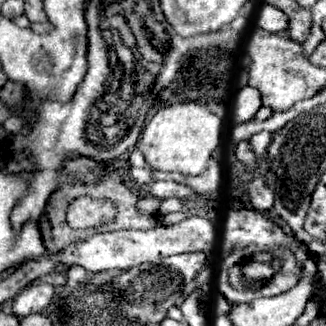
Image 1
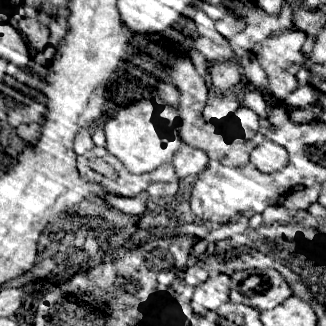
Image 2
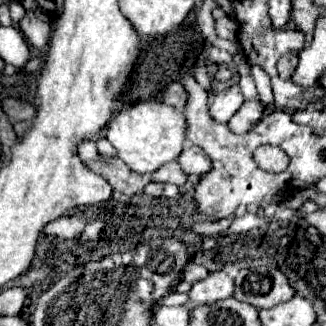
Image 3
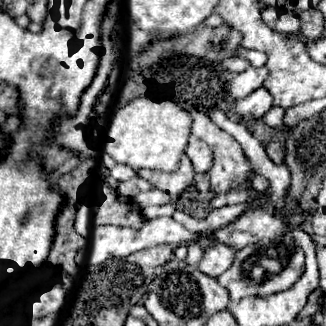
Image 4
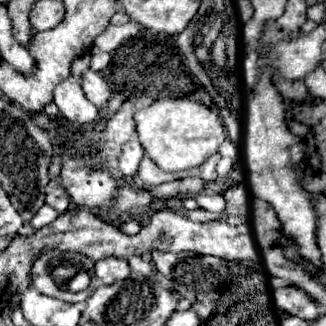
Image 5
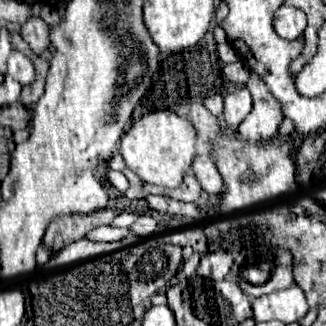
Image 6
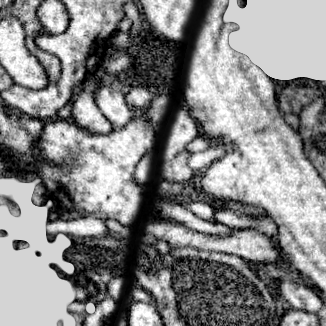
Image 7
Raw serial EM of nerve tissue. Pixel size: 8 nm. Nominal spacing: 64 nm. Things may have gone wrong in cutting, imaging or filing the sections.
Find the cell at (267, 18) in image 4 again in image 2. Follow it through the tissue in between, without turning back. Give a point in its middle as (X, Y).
(271, 0)

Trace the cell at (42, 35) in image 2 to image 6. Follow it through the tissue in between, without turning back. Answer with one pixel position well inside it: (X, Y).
(35, 34)

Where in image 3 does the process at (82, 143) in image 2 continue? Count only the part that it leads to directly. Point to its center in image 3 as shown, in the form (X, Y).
(88, 152)

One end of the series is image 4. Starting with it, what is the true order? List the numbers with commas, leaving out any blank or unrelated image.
4, 1, 5, 6, 7, 3, 2

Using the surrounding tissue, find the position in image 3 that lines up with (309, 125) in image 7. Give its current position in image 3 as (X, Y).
(1, 131)

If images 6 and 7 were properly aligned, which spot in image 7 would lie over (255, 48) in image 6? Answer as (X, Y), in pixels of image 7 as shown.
(88, 41)

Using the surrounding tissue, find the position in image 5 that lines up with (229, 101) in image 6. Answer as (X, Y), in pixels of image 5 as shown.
(106, 87)

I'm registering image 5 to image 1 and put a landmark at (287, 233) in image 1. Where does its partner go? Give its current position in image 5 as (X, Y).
(33, 231)

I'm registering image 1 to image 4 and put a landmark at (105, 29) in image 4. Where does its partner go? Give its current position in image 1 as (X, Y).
(96, 25)

